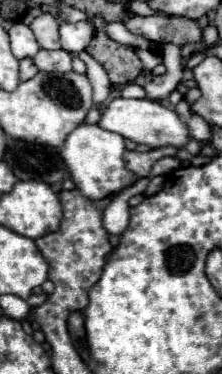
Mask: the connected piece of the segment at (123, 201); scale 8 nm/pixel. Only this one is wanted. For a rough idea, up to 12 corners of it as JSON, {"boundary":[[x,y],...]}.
{"boundary":[[149,179],[123,189],[103,211],[103,227],[121,235],[129,225],[129,199]]}

